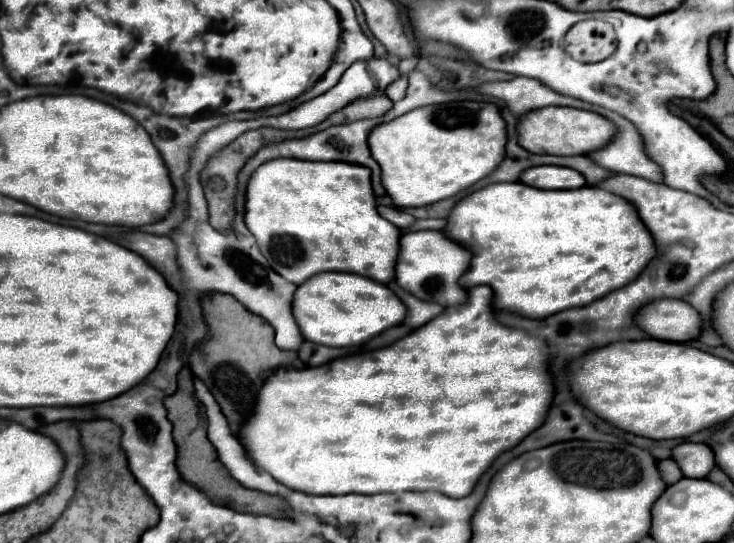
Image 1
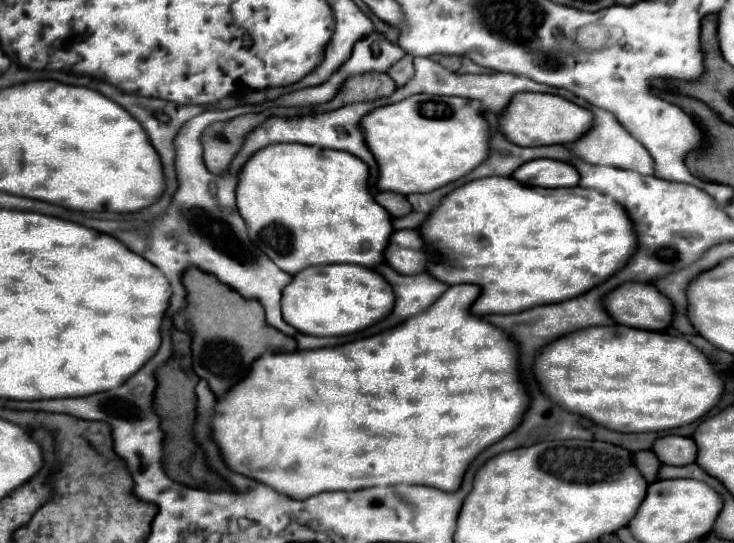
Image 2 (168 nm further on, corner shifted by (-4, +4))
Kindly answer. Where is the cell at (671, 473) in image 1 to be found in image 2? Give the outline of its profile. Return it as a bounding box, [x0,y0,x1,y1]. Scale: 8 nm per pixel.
[632,450,662,482]

